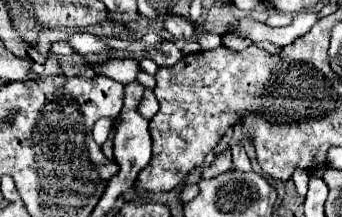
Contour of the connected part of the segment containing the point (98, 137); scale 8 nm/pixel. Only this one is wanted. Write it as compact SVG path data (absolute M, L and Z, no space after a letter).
M102 118L102 120L98 120L96 122L96 126L94 126L94 140L99 146L102 146L112 130L112 126L110 126L110 120L108 118Z

